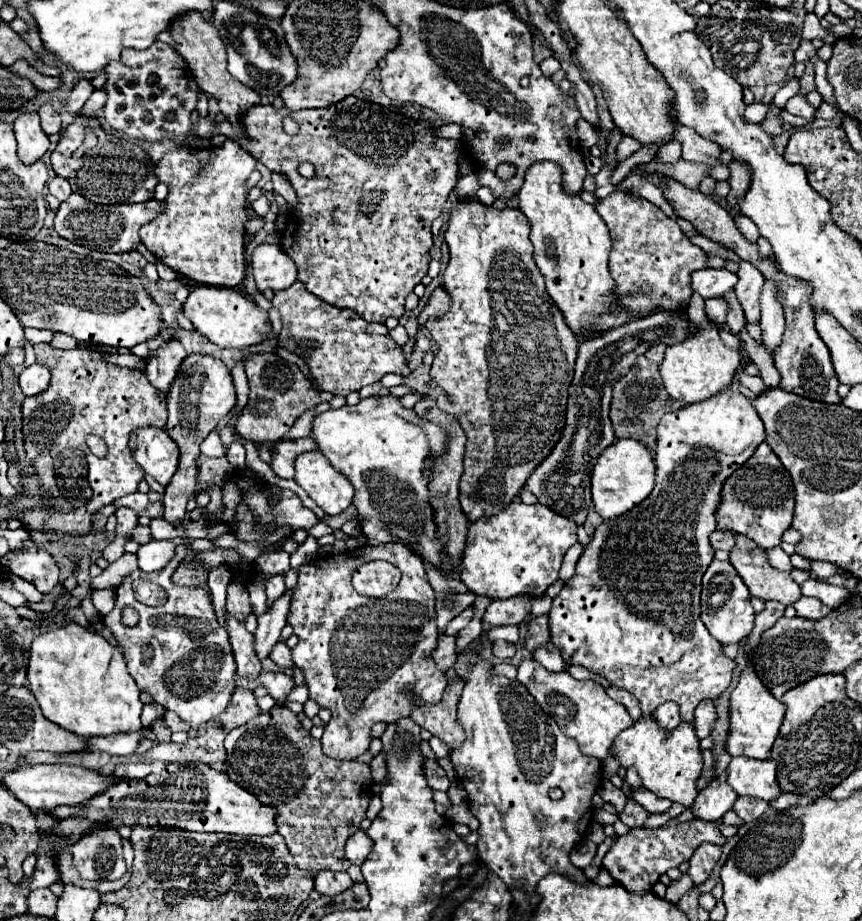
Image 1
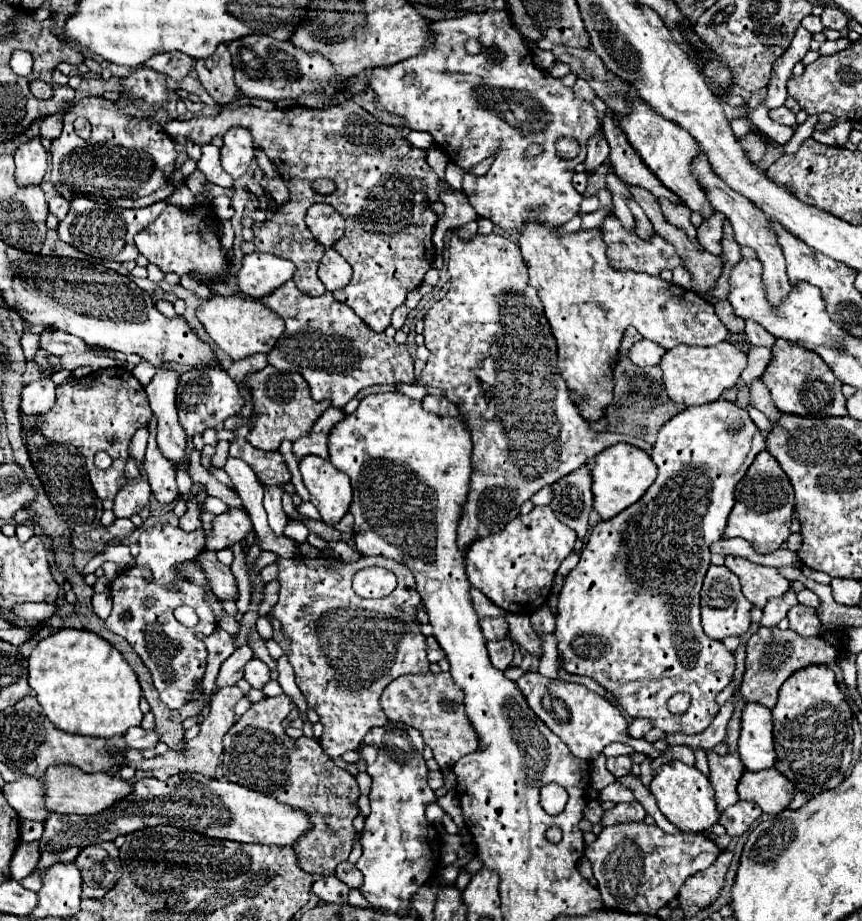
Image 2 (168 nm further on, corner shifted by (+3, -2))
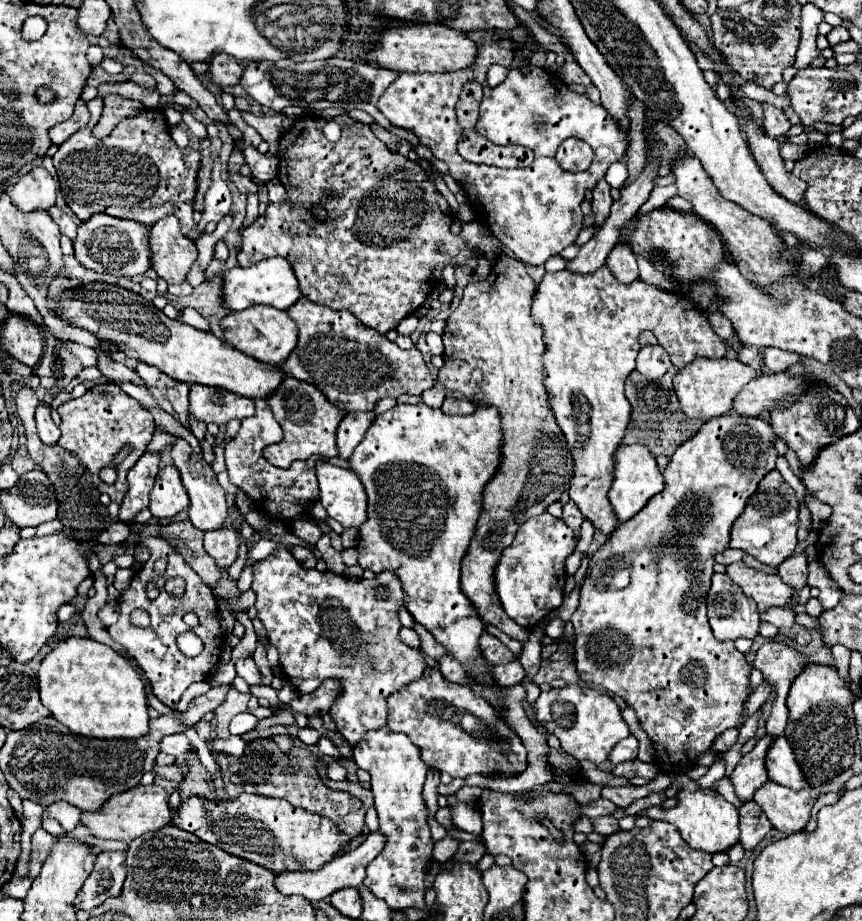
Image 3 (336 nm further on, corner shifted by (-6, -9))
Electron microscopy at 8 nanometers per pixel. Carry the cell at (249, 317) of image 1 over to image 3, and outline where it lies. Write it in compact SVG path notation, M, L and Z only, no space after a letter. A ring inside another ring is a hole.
M250 306L240 312L230 312L228 316L220 320L220 326L222 326L226 342L232 348L238 348L246 356L252 356L272 366L282 364L288 358L288 354L294 350L298 340L296 322L292 322L284 310L278 310L272 306Z

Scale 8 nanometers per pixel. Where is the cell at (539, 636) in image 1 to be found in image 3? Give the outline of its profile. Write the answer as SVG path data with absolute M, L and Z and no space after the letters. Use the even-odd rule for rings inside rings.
M560 618L550 620L548 626L546 626L546 634L548 634L550 638L554 638L554 640L560 640L562 634L564 634L564 620L560 620Z

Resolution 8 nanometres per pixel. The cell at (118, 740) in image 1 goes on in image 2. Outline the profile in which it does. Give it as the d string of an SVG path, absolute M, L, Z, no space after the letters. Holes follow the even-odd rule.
M135 727L135 729L129 729L129 733L125 735L125 741L133 749L153 749L159 743L159 733Z

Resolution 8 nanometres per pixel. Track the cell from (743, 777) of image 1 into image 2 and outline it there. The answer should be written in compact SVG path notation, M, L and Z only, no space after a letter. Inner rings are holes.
M777 769L745 771L739 781L739 797L757 803L763 813L777 815L789 807L795 797L795 785Z

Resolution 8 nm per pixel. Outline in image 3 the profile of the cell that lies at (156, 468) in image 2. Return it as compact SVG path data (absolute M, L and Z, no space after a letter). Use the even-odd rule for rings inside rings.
M166 466L156 476L156 486L150 494L150 512L156 518L170 518L190 506L186 488L176 466Z

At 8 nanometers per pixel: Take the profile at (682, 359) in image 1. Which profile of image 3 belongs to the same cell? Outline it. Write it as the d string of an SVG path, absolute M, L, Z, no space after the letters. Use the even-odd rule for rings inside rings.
M720 358L720 360L696 360L686 364L684 370L680 370L674 376L674 390L680 400L682 412L688 418L700 418L700 420L710 420L714 416L728 414L732 410L732 400L736 394L746 386L750 380L756 378L756 370L752 370L748 364L742 364L736 358Z

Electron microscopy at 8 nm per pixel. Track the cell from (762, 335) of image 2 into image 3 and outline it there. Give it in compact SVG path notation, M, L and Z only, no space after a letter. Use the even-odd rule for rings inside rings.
M764 348L764 364L772 372L782 372L796 362L798 362L798 356L794 352L786 352L780 348Z

